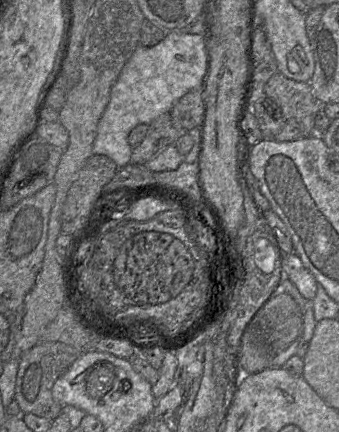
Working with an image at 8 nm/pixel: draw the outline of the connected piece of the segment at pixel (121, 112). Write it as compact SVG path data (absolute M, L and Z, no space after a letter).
M167 32L157 45L144 47L139 45L123 66L116 82L111 88L109 103L97 125L93 142L93 154L111 158L118 168L130 163L132 148L128 142L131 130L139 124L151 124L160 115L171 110L174 104L186 93L202 88L207 74L207 58L203 48L203 36L197 34Z

